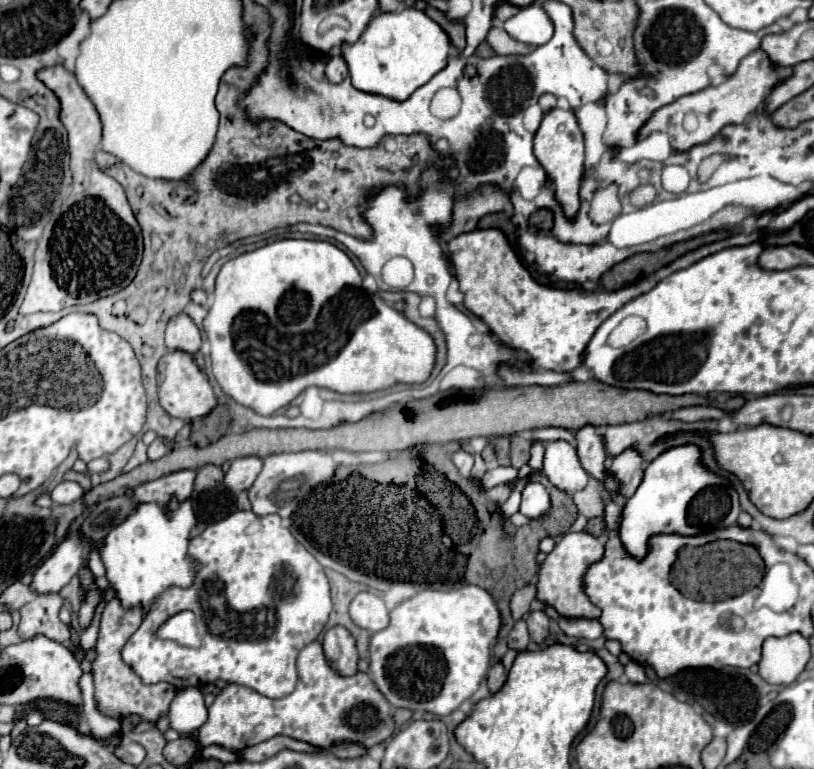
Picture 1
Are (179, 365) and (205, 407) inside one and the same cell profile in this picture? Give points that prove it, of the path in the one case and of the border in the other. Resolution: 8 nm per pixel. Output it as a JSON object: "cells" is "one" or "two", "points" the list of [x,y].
{"cells":"one","points":[[182,376]]}

